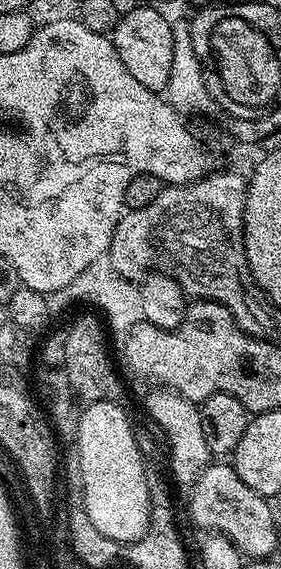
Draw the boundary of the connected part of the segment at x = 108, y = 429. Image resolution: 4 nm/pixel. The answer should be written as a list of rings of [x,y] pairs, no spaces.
[[[99,401],[88,404],[81,412],[77,430],[77,467],[81,470],[81,499],[85,502],[84,518],[110,544],[128,545],[147,534],[149,494],[143,457],[135,441],[133,419],[119,403]]]

